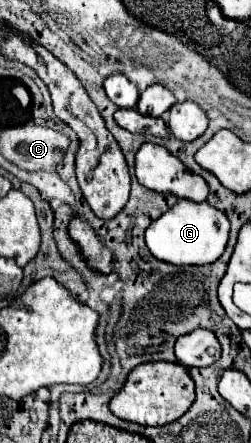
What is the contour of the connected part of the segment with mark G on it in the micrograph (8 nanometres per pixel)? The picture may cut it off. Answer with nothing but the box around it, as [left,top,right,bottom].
[146,201,230,265]

